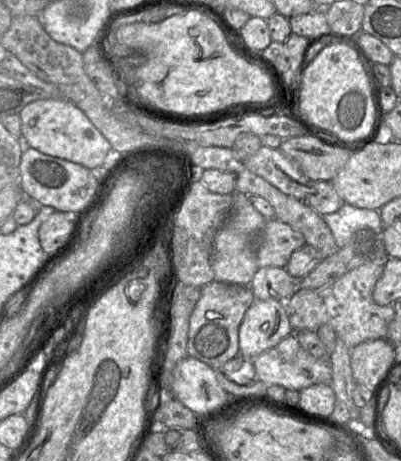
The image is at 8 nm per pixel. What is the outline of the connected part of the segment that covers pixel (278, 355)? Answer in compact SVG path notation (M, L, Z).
M294 331L275 347L253 358L252 362L258 377L266 386L280 385L286 390L294 389L301 391L314 384L330 383L332 378L330 361L315 358L304 350L297 340Z

